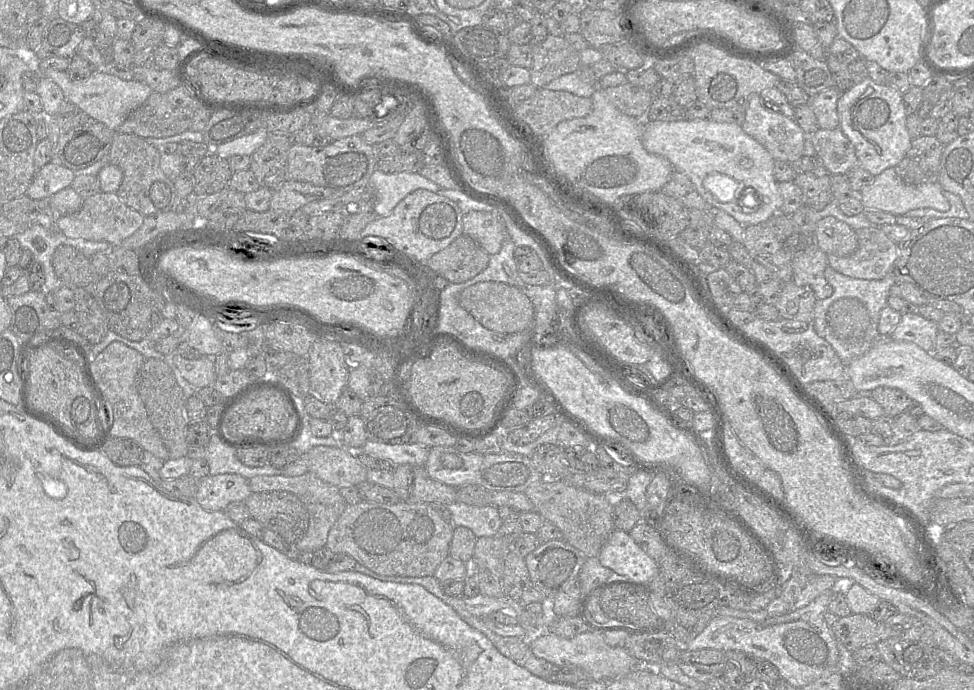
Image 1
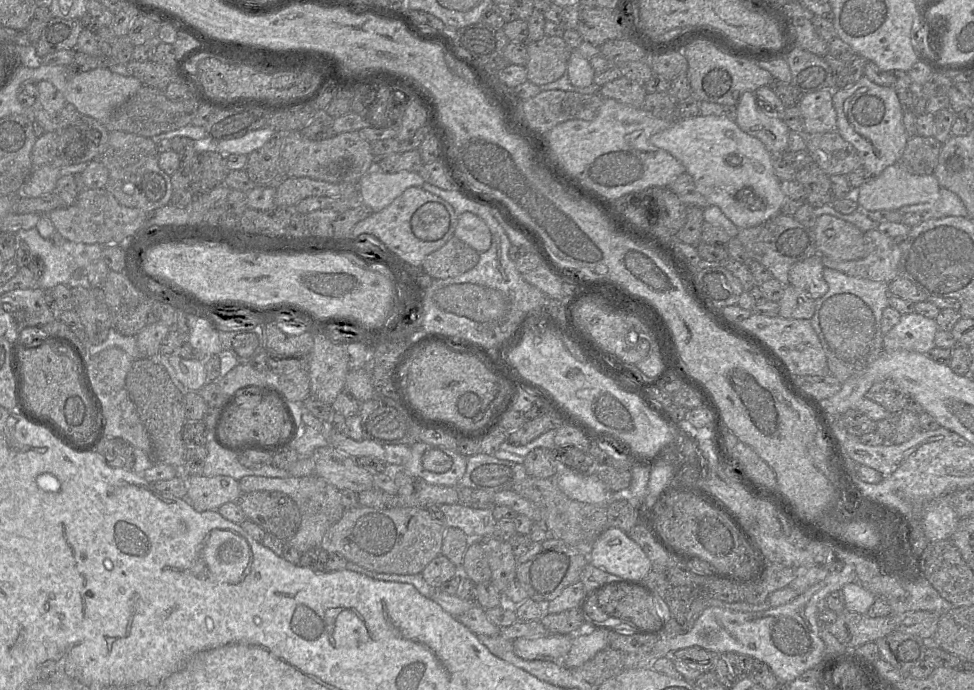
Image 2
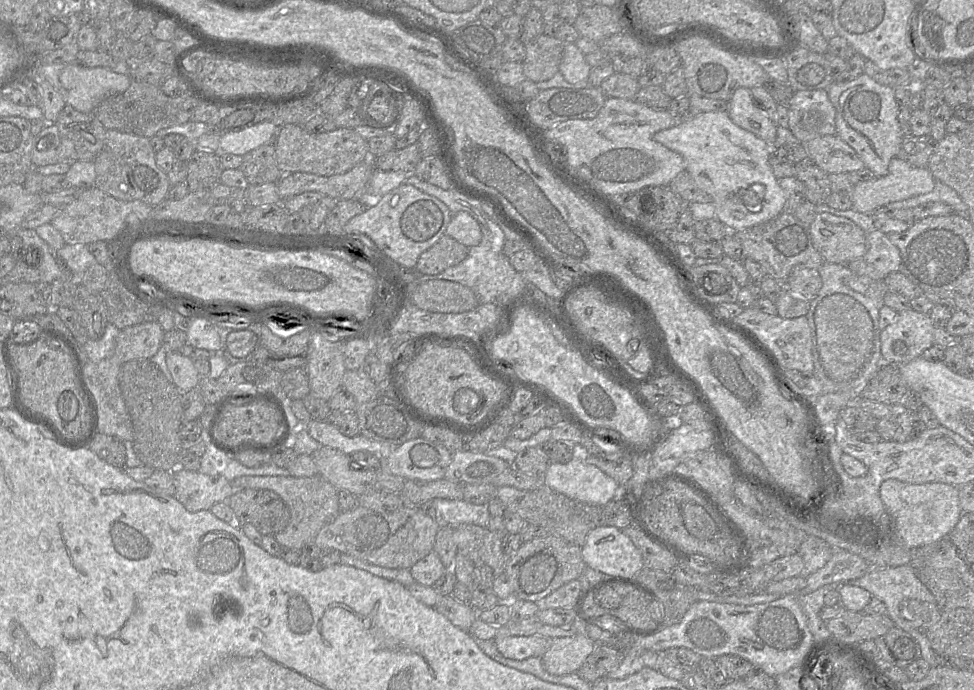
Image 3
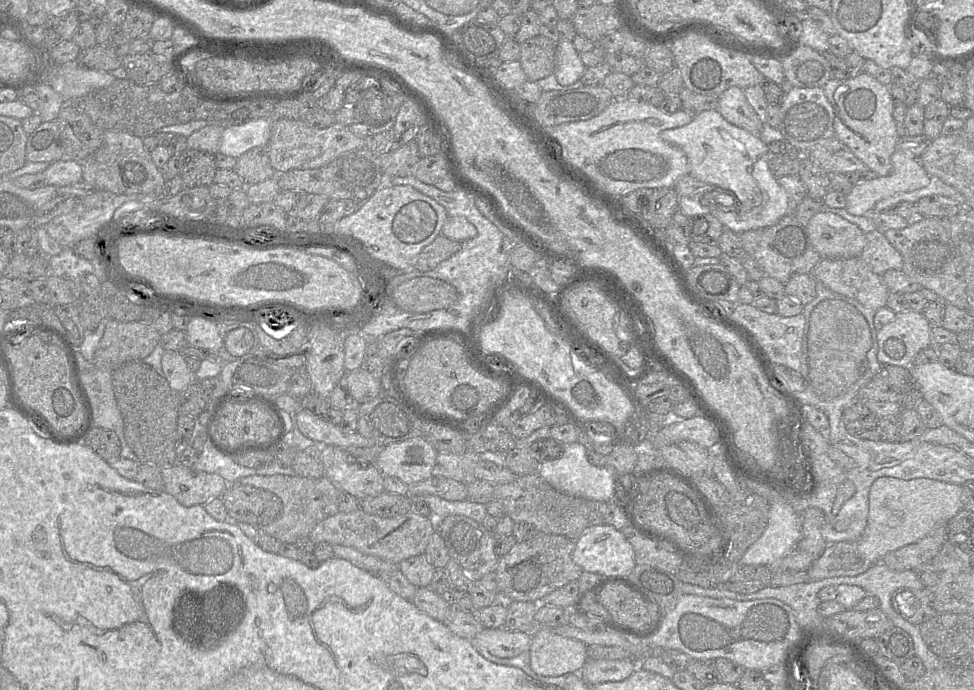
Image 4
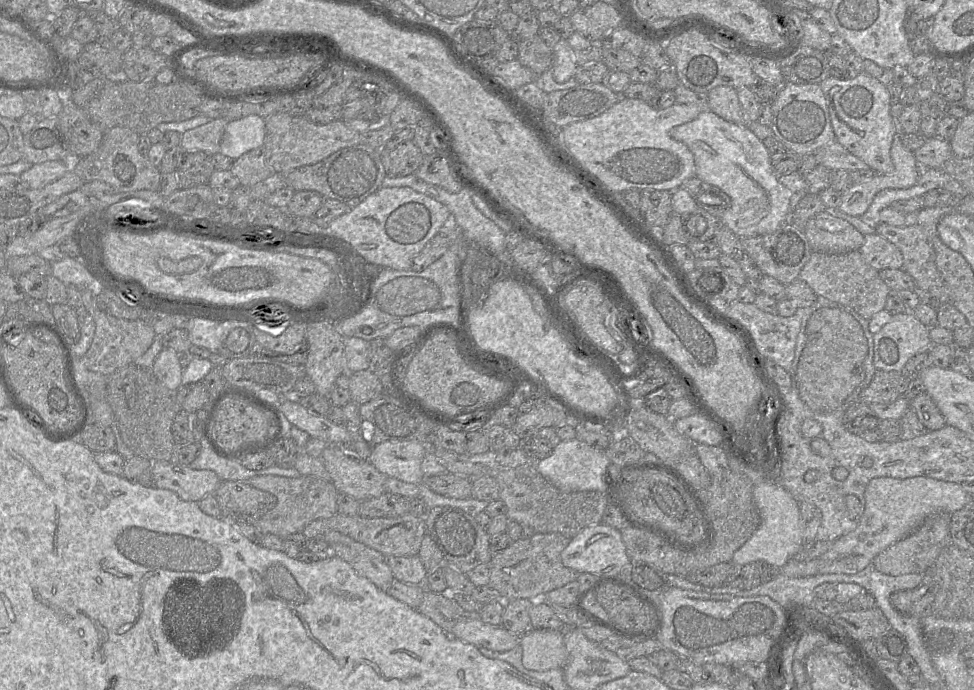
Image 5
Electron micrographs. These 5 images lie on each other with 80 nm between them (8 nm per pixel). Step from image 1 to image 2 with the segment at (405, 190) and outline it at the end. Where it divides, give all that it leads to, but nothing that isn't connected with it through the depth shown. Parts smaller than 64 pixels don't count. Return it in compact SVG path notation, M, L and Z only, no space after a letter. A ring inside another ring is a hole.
M372 168L359 180L358 193L363 205L378 212L391 204L407 188L421 187L424 183L418 172L385 173Z

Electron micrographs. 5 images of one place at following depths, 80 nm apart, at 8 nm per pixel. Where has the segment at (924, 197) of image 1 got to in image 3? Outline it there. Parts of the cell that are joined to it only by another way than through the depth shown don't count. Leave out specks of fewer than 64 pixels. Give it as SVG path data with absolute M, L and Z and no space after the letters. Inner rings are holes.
M898 157L888 166L888 174L852 187L852 209L871 214L891 202L931 192L935 179L928 168L913 167Z

